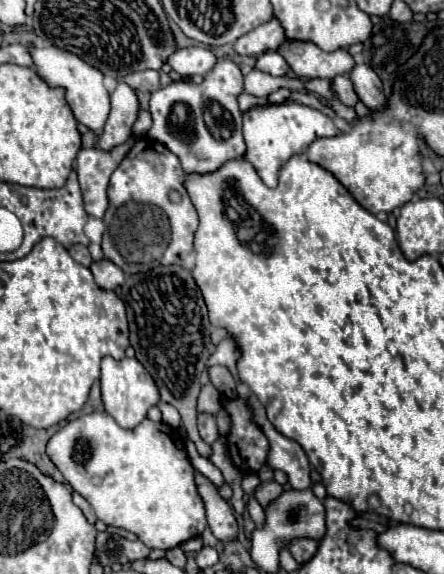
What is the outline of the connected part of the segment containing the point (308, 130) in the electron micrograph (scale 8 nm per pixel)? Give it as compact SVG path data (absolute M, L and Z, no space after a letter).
M281 103L269 107L255 107L243 115L243 137L247 143L245 159L255 167L261 181L267 187L277 187L279 167L297 153L303 153L315 139L335 137L339 129L319 109L311 109L297 103Z

